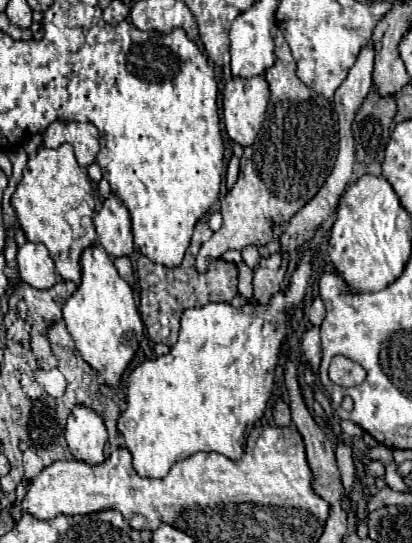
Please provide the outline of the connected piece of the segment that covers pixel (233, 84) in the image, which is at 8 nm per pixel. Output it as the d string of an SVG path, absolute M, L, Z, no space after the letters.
M264 76L256 78L232 78L222 92L222 114L228 136L250 146L262 126L268 106L270 88Z

